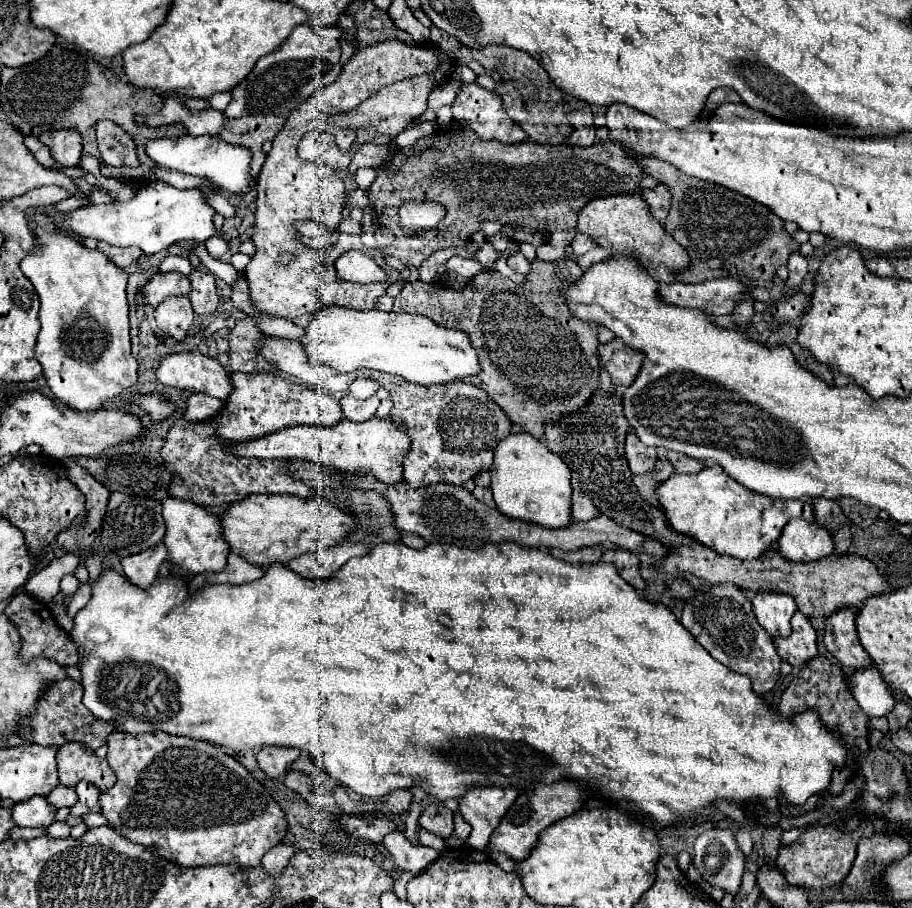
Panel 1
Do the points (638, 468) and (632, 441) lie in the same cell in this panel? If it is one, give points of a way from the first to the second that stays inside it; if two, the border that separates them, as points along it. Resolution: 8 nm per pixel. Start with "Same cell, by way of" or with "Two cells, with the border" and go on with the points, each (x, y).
Same cell, by way of (637, 463)

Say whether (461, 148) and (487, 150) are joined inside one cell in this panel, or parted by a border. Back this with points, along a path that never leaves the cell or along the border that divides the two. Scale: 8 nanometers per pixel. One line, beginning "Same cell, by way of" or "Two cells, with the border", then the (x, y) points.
Same cell, by way of (474, 157)

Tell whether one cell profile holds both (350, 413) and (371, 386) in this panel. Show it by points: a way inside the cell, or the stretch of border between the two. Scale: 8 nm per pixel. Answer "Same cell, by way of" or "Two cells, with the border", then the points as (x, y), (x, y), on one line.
Two cells, with the border (347, 394), (353, 395), (354, 397), (356, 397), (356, 399), (363, 400), (372, 398), (372, 395), (376, 394)

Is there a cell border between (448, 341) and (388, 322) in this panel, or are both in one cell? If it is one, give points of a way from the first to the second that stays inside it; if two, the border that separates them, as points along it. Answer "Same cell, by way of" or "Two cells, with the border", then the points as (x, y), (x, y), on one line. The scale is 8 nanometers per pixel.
Same cell, by way of (419, 335)

